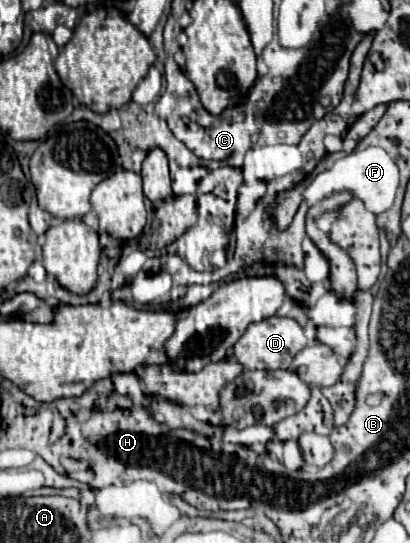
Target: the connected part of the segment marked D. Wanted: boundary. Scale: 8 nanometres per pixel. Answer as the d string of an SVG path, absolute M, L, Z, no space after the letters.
M269 317L265 321L249 325L249 329L243 333L241 341L233 347L233 357L243 363L247 369L287 369L293 361L293 357L307 345L307 337L303 333L303 327L289 317Z

